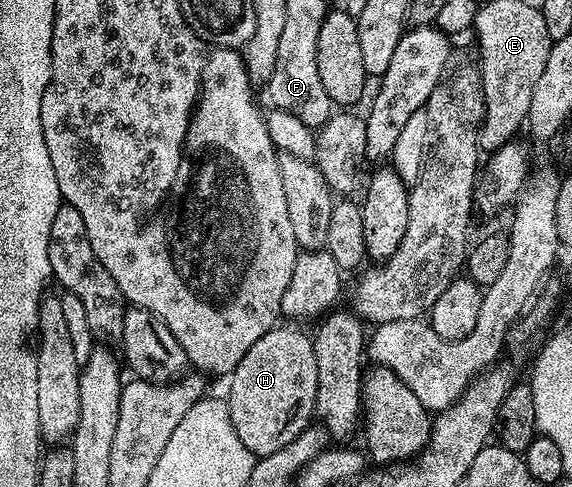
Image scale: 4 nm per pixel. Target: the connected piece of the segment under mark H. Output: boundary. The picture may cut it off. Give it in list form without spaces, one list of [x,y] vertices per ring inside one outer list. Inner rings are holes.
[[[276,326],[240,358],[240,362],[235,366],[234,371],[229,373],[230,396],[228,403],[230,406],[230,417],[232,426],[236,426],[236,434],[240,434],[240,442],[248,446],[248,450],[256,458],[276,454],[276,450],[284,450],[288,442],[292,442],[305,428],[311,427],[316,413],[316,350],[314,341],[309,335],[305,336],[301,332],[301,327],[282,328]]]

